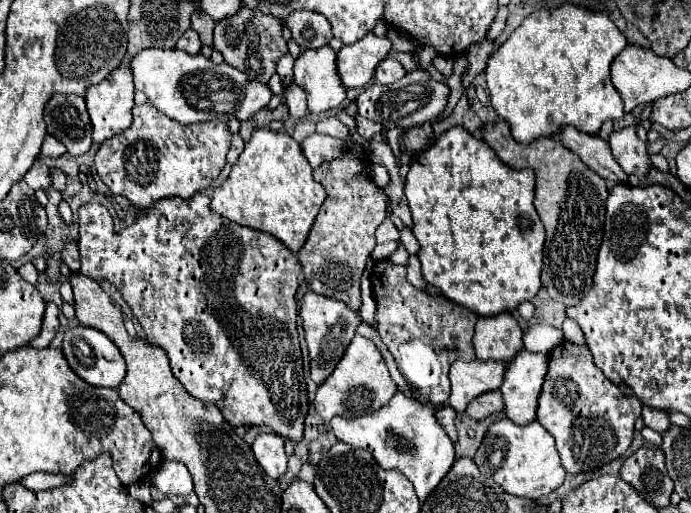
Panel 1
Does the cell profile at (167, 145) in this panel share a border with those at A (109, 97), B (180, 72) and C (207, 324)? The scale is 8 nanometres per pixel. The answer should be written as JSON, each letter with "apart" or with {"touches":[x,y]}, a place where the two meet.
{"A":{"touches":[121,130]},"B":{"touches":[180,122]},"C":{"touches":[172,197]}}

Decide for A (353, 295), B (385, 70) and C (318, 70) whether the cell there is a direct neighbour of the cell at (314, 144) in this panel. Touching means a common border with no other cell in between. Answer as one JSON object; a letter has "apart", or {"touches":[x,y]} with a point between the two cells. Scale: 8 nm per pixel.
{"A":{"touches":[331,159]},"B":"apart","C":"apart"}

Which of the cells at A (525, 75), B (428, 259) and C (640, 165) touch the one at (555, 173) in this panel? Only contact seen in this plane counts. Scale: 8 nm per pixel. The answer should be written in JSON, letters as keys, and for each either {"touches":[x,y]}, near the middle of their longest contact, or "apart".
{"A":{"touches":[523,142]},"B":{"touches":[533,200]},"C":"apart"}

